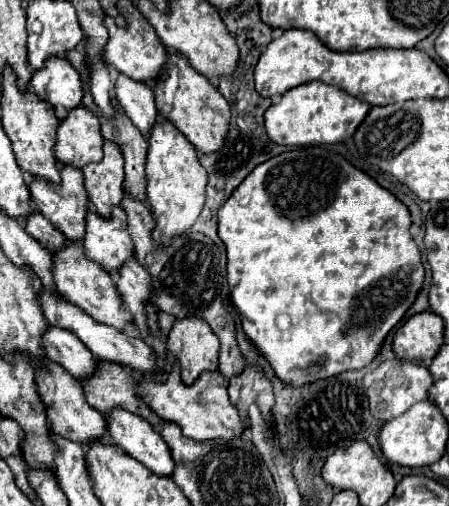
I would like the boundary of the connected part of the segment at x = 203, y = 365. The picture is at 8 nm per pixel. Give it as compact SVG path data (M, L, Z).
M176 319L168 333L168 359L180 361L182 381L194 383L202 371L216 371L220 343L204 319Z

